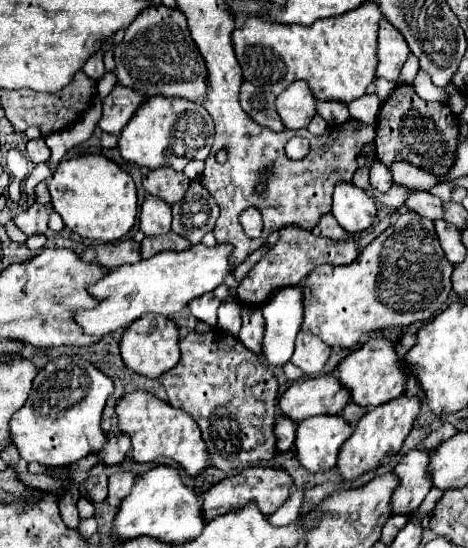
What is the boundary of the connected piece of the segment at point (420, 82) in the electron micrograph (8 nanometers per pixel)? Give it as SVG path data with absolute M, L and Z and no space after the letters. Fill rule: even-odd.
M419 69L417 77L415 77L415 81L413 81L411 85L413 85L415 93L417 93L421 99L425 99L425 101L443 101L443 103L449 101L449 93L447 93L445 89L435 87L435 85L429 81L429 75L427 75L423 69Z

